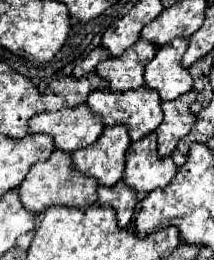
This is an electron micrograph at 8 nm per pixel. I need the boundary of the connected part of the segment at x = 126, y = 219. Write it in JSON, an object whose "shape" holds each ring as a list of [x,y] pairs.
{"shape":[[[118,180],[118,184],[104,188],[98,188],[98,204],[110,204],[116,214],[118,214],[118,226],[126,228],[132,220],[134,208],[136,208],[138,196],[134,194],[134,190],[130,190],[130,186],[126,186],[124,180]]]}

